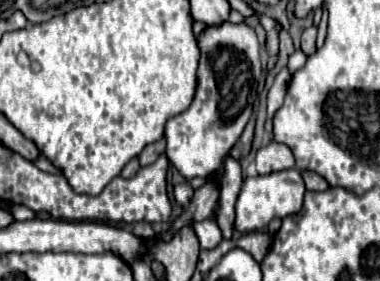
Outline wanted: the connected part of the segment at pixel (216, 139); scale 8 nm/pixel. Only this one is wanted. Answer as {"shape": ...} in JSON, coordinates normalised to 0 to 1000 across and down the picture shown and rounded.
{"shape":[[[582,82],[550,96],[518,132],[518,146],[529,167],[529,217],[513,352],[492,395],[450,416],[434,445],[439,566],[492,644],[513,630],[555,630],[576,601],[666,409],[676,302],[692,267],[682,146],[655,89]]]}

